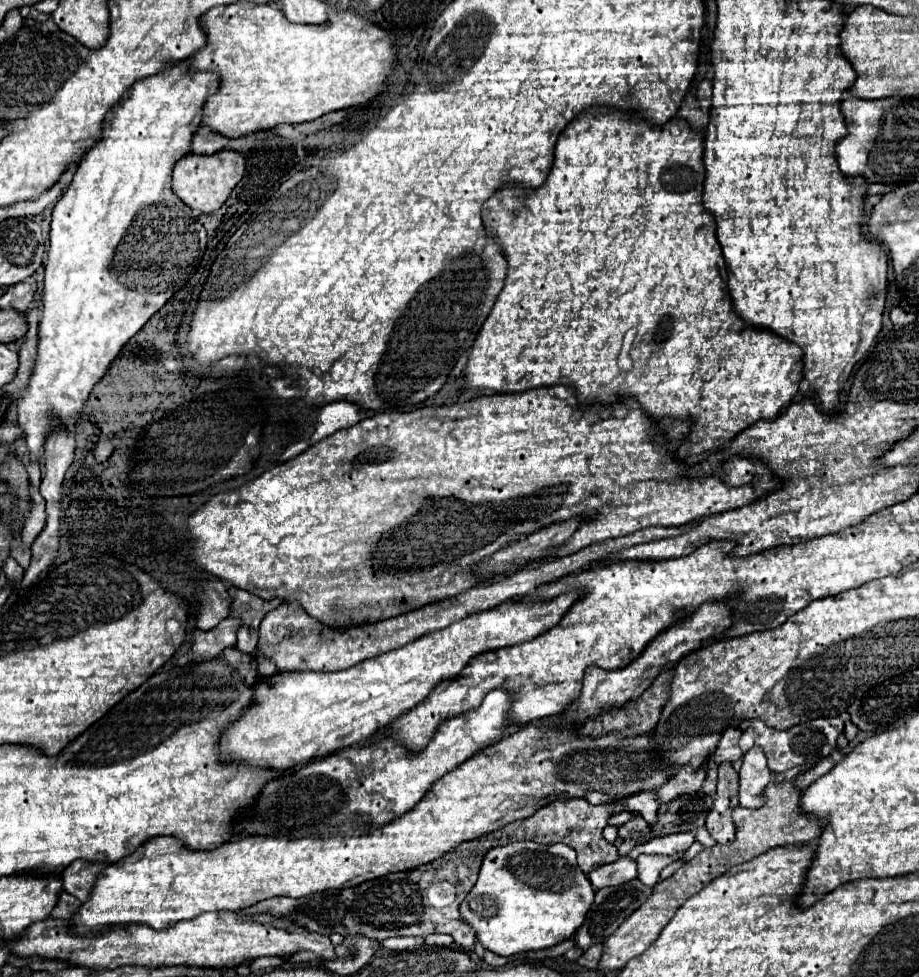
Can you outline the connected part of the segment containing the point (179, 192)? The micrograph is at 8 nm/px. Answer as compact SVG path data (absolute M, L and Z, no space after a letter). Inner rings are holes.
M220 150L212 156L196 156L196 154L188 154L184 156L176 166L174 166L174 180L172 180L172 188L174 194L188 204L194 210L204 212L214 212L218 210L230 196L230 192L234 190L234 186L242 180L246 170L246 162L244 158L234 152L234 150Z

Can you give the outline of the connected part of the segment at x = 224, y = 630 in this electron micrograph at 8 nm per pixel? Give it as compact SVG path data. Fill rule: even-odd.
M226 618L210 632L202 632L196 628L194 642L190 648L194 660L212 660L218 654L222 654L224 648L236 646L236 632L240 630L240 626L242 626L242 620Z

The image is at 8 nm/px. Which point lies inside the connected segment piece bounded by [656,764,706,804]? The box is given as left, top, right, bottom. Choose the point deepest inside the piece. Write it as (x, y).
(686, 780)

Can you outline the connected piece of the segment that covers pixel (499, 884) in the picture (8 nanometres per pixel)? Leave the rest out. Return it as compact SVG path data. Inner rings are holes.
M512 842L508 846L492 848L480 868L476 886L462 902L462 918L476 930L480 944L500 956L512 956L528 950L542 950L568 940L586 918L590 904L594 902L594 888L588 876L576 864L576 852L566 844L536 844L536 842Z

